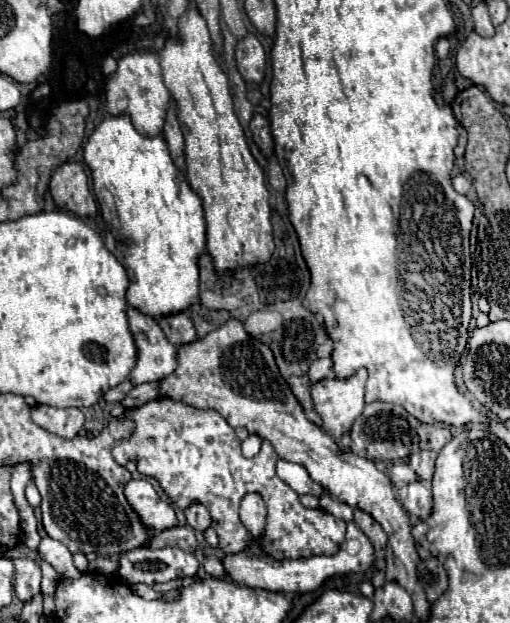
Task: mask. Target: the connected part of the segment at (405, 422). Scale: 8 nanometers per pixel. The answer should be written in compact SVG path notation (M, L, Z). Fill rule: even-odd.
M371 402L365 406L365 410L361 412L361 416L355 420L351 428L351 438L353 438L351 452L363 458L369 458L369 460L379 460L379 458L381 460L405 460L411 452L421 450L421 438L419 438L419 432L415 430L429 430L427 448L435 452L439 452L453 438L449 426L423 424L415 416L411 418L407 410L391 402Z

